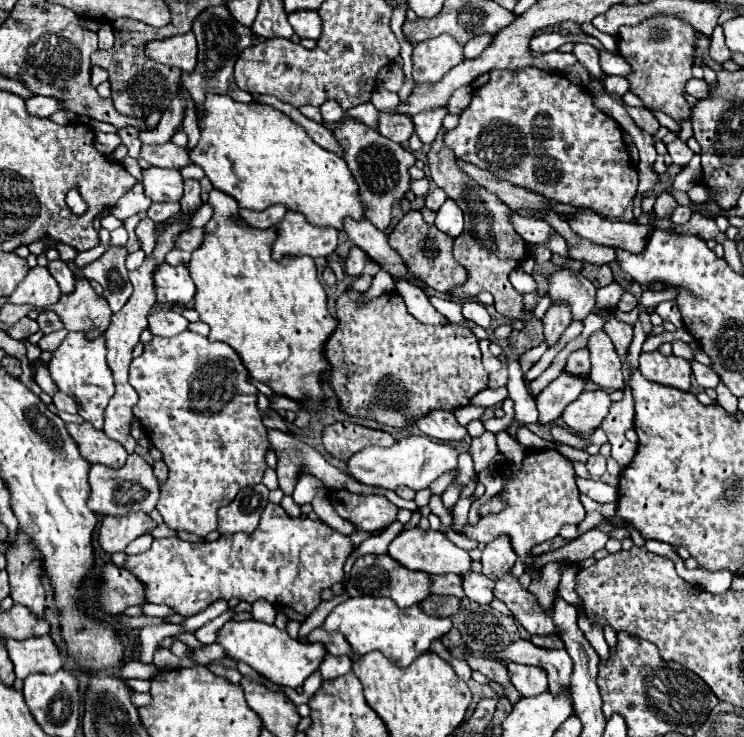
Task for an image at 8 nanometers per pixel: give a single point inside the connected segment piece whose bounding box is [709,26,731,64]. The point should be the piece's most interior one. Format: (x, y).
(718, 52)

